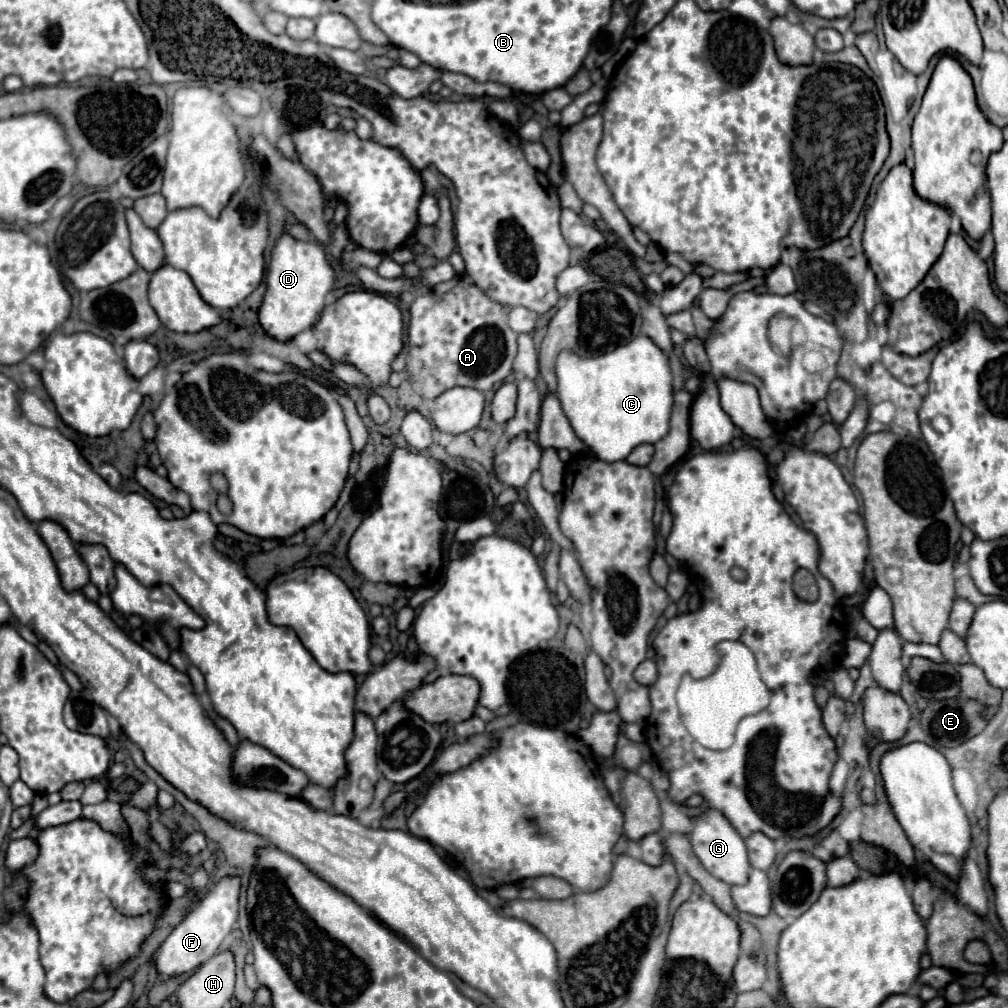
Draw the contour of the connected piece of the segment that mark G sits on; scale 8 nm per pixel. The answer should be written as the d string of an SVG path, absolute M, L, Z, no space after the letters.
M706 810L702 816L692 818L692 822L694 822L694 830L690 832L690 842L694 854L704 864L704 868L708 868L712 876L724 880L728 886L744 884L744 880L748 880L748 868L750 868L744 838L732 828L732 824L718 810Z

